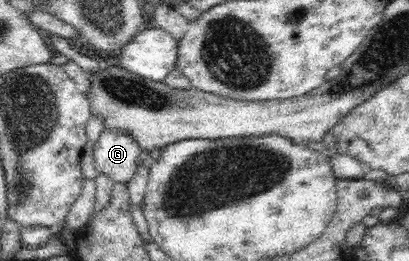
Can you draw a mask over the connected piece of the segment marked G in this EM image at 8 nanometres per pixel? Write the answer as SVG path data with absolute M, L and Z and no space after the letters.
M105 130L93 145L93 161L98 175L110 177L114 183L126 184L146 158L130 133Z

